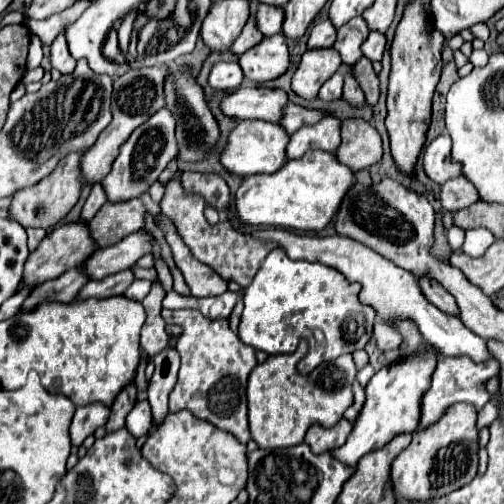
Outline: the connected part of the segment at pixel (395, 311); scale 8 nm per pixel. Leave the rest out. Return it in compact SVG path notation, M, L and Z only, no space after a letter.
M265 229L265 231L257 231L255 233L259 239L271 239L277 241L291 259L303 259L303 261L311 261L311 263L323 263L327 267L337 269L339 273L343 273L349 281L359 281L363 285L363 297L361 301L365 305L371 305L377 313L377 317L385 323L385 325L397 325L399 321L413 321L421 333L421 339L425 345L433 347L437 355L441 357L459 357L459 355L467 355L473 361L481 363L487 361L491 357L485 341L475 335L471 329L467 329L463 325L463 321L459 317L453 315L445 315L443 311L435 309L435 305L431 305L417 281L411 277L411 273L399 269L395 263L387 261L383 255L375 253L373 249L349 239L349 237L309 237L309 235L297 235L291 233L287 229Z

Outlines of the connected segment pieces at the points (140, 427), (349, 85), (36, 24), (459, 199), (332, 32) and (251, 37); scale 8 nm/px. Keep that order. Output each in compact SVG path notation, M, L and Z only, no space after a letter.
M141 401L137 403L131 413L129 413L129 419L127 419L127 431L133 435L133 437L143 437L147 435L151 429L151 411L149 411L149 405L147 401Z
M343 67L345 71L345 87L343 87L343 99L351 105L351 107L363 107L365 105L365 97L363 91L359 89L359 85L355 85L357 81L353 79L353 75L349 73L351 67Z
M77 1L75 5L67 7L65 11L57 13L57 15L51 15L49 19L43 19L43 21L27 19L25 25L27 25L27 29L29 29L33 35L37 35L43 43L51 45L51 43L55 41L55 37L68 25L73 24L77 20L77 17L87 9L89 3L91 3L91 1L87 1L87 3L85 3L85 1Z
M455 177L441 185L439 199L441 199L441 207L445 211L459 211L459 209L465 209L467 205L473 205L475 201L479 201L479 195L465 177Z
M329 19L321 21L313 27L307 41L307 49L327 49L335 43L335 35L337 35L337 29L331 25L331 21Z
M247 21L247 25L245 25L243 31L241 31L241 35L233 41L233 45L231 45L231 53L235 53L235 55L243 55L247 49L255 47L261 39L263 39L263 35L257 31L255 23L253 23L253 21Z

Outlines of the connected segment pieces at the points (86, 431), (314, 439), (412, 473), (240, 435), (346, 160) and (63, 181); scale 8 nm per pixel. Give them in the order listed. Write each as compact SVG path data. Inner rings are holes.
M87 405L87 407L77 407L69 435L71 435L71 443L75 447L79 447L89 435L93 435L93 431L101 425L107 423L111 409L105 405Z
M341 419L339 425L331 427L331 429L323 429L319 425L313 425L307 431L305 443L311 447L313 453L327 453L327 451L333 451L339 445L343 445L347 441L351 429L353 429L353 425L347 419Z
M453 405L443 417L427 429L417 429L413 441L391 465L393 491L403 499L435 499L461 489L477 475L479 465L479 429L477 409L473 405Z
M163 309L163 319L173 325L183 327L183 335L177 341L177 351L181 355L179 381L169 395L169 411L177 413L181 409L191 411L195 417L217 425L233 433L241 443L251 439L249 421L247 421L247 377L257 365L255 349L243 345L239 337L229 329L227 319L211 321L199 311L191 309Z
M345 119L341 123L341 145L335 149L339 163L355 173L377 163L381 153L381 137L369 121Z
M69 153L67 157L63 157L59 161L59 165L55 167L55 171L51 175L47 175L45 179L41 179L35 187L27 187L21 189L19 193L13 195L13 203L11 203L11 219L19 221L23 227L43 227L49 229L53 225L57 225L77 203L81 189L83 189L83 177L81 177L81 157L83 153Z

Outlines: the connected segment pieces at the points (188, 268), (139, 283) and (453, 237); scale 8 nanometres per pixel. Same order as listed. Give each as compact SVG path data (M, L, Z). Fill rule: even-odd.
M161 217L159 229L163 231L163 235L171 247L175 265L183 273L185 283L189 285L193 297L203 299L203 297L211 297L211 295L219 295L219 293L227 291L227 283L213 269L209 269L207 265L203 265L191 257L187 245L181 241L175 225L167 217Z
M135 280L123 295L125 295L125 297L133 297L135 301L141 301L141 299L144 299L147 293L149 293L151 286L152 282L149 280Z
M451 227L451 229L447 231L447 241L449 241L449 245L451 245L453 251L455 251L455 249L461 249L463 239L465 239L465 231L463 231L463 229Z

